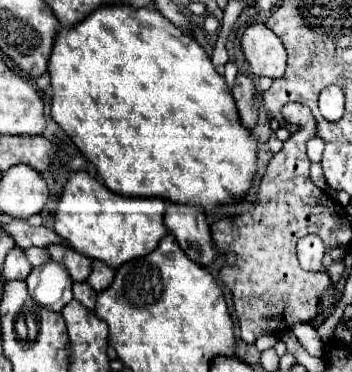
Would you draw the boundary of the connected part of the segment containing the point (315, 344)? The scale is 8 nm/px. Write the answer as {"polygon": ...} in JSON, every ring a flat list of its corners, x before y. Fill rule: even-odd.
{"polygon":[[295,324,291,330,311,356,323,356,323,340,311,324]]}

